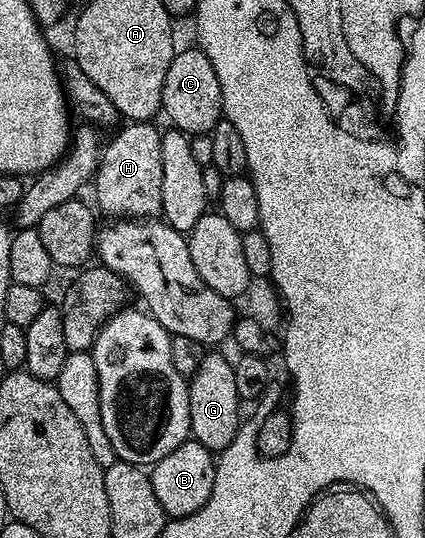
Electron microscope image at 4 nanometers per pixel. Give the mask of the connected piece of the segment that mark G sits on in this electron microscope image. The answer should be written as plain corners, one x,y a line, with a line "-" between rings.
206,351
203,362
199,362
199,370
188,381
191,410
189,431
192,439
199,441
214,454
221,453
227,446
231,446
233,440
238,439
237,427
241,424
243,408
243,401
237,397
235,390
234,361
217,352
220,351

